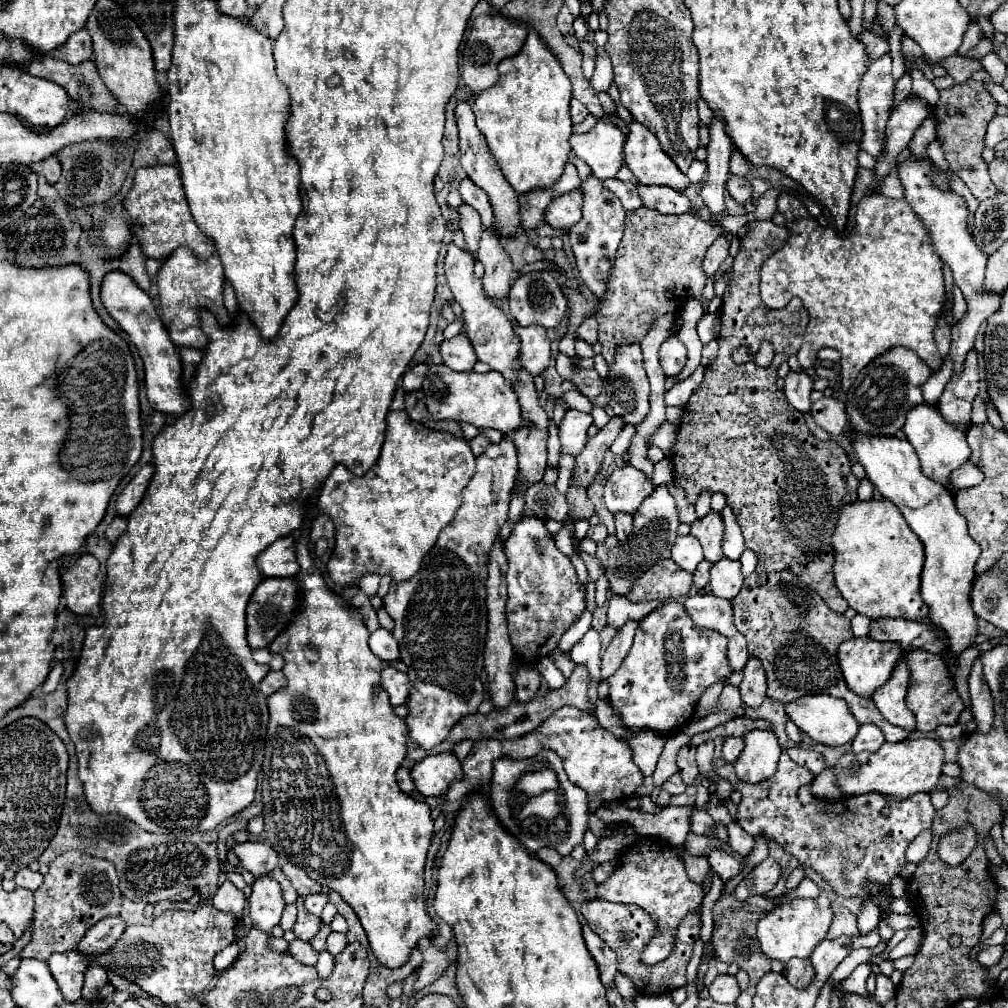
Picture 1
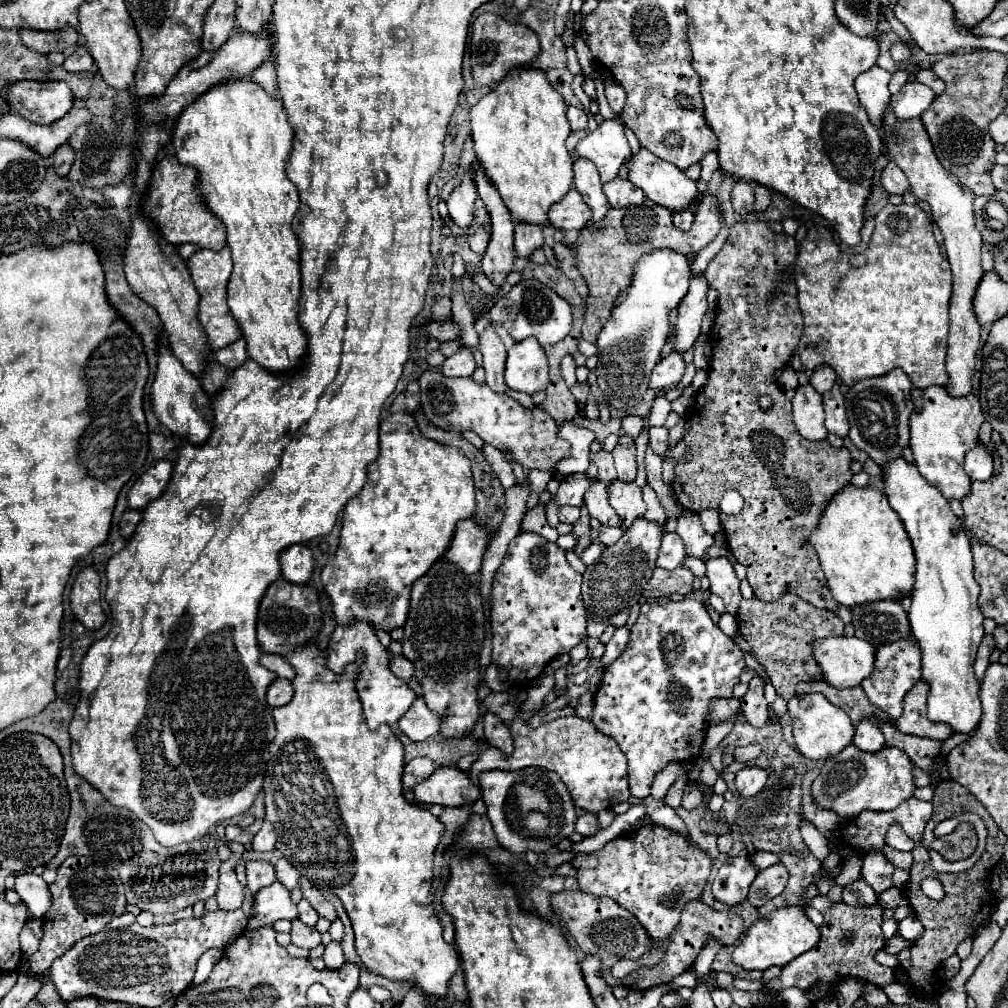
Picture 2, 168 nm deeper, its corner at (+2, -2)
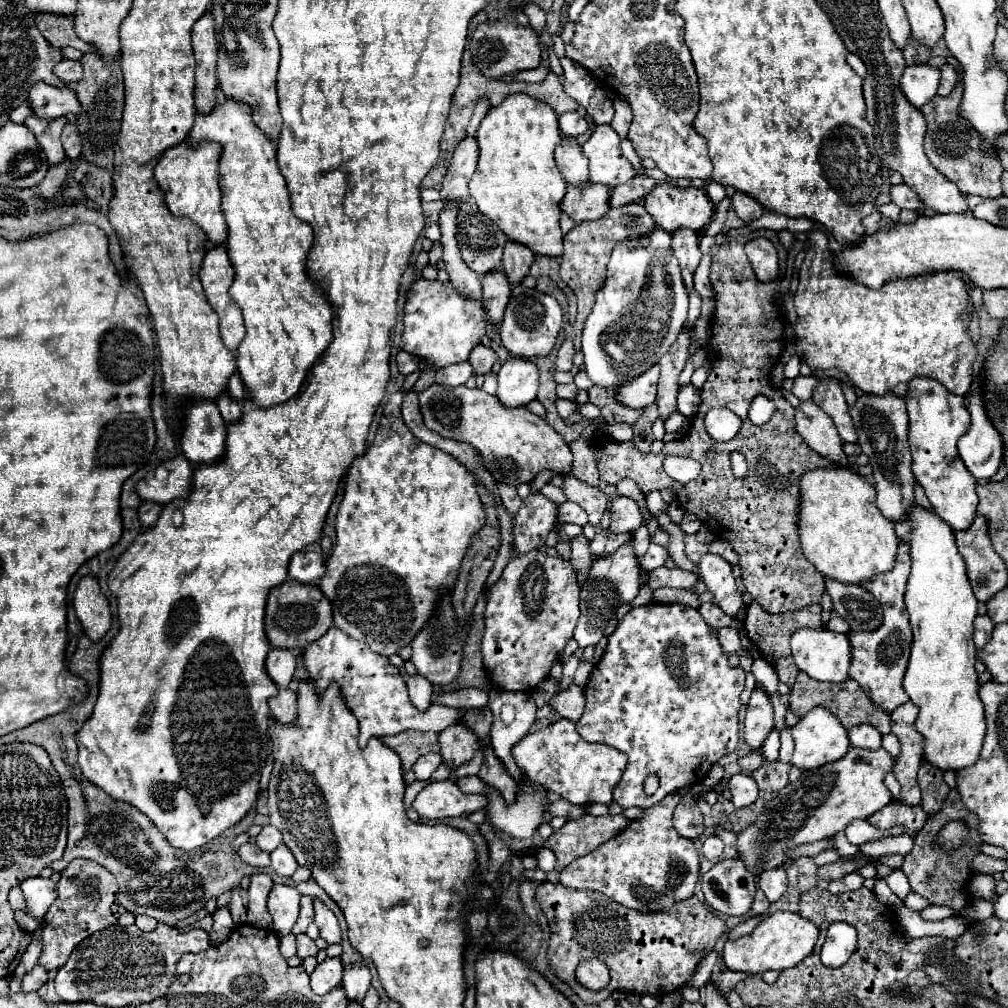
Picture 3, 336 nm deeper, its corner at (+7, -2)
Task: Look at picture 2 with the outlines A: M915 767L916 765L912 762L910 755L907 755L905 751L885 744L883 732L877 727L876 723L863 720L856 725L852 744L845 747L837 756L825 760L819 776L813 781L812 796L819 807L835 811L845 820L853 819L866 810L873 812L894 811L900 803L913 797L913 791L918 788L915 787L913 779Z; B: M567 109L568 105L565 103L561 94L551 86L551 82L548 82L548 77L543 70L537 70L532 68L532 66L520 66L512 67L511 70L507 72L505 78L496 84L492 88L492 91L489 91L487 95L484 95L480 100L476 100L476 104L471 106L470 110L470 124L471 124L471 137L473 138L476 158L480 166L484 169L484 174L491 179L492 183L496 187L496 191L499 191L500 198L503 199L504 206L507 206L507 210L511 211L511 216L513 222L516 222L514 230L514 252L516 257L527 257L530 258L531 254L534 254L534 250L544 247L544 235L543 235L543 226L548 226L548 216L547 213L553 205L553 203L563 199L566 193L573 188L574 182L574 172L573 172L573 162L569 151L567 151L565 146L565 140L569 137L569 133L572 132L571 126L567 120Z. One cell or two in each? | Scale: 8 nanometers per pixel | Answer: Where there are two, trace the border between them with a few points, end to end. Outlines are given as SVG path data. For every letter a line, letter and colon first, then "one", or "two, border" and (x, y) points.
A: two, border (851, 744), (870, 752), (874, 752), (886, 744)
B: two, border (516, 222), (534, 222), (542, 226)

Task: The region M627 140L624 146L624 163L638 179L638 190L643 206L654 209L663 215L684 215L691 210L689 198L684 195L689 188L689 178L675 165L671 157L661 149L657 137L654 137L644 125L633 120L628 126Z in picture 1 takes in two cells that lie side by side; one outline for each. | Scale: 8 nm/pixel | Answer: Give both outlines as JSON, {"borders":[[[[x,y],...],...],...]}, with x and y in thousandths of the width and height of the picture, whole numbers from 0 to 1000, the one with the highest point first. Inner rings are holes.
{"borders":[[[[630,119],[623,127],[619,162],[627,170],[629,177],[633,178],[633,182],[658,185],[679,191],[684,187],[684,177],[656,148],[652,136]]],[[[633,184],[638,204],[649,207],[658,213],[679,213],[686,208],[684,196],[670,189],[670,188],[660,187],[650,184]]]]}

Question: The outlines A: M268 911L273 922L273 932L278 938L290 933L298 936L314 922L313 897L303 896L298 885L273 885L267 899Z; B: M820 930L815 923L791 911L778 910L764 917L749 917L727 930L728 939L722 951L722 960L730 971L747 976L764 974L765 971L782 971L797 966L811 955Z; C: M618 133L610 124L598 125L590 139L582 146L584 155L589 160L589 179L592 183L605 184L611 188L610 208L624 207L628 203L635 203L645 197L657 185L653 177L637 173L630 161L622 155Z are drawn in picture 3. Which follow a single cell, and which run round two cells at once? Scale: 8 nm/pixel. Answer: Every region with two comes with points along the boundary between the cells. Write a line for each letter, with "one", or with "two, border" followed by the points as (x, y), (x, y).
A: two, border (302, 895), (297, 919), (291, 928), (292, 932)
B: two, border (762, 917), (748, 934), (733, 939), (728, 938)
C: two, border (638, 173), (624, 182), (611, 188)

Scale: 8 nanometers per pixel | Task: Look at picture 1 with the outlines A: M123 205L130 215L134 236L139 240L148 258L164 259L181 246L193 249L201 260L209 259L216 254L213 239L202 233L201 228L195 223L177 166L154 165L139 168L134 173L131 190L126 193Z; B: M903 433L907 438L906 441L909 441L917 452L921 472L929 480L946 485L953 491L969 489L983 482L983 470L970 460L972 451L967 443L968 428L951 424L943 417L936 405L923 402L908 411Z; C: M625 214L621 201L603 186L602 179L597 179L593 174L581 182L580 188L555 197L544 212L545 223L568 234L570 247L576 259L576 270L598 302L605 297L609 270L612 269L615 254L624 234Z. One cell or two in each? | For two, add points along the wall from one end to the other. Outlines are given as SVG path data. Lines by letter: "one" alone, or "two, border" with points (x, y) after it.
A: one
B: two, border (970, 460), (961, 464), (950, 474), (948, 485)
C: two, border (580, 188), (583, 196), (581, 215), (579, 220), (567, 232)

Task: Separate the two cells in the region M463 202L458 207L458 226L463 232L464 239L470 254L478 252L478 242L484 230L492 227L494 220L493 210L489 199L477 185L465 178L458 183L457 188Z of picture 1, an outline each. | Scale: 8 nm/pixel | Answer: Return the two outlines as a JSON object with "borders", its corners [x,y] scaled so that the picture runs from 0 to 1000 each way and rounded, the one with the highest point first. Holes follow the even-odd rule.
{"borders":[[[[461,177],[454,182],[453,187],[459,200],[468,203],[475,210],[479,228],[484,228],[488,225],[490,218],[489,208],[485,202],[485,197],[473,184],[470,184],[466,178]]],[[[457,200],[454,205],[454,224],[459,230],[460,237],[466,252],[471,253],[474,250],[474,240],[479,232],[478,219],[475,210],[468,203]]]]}

